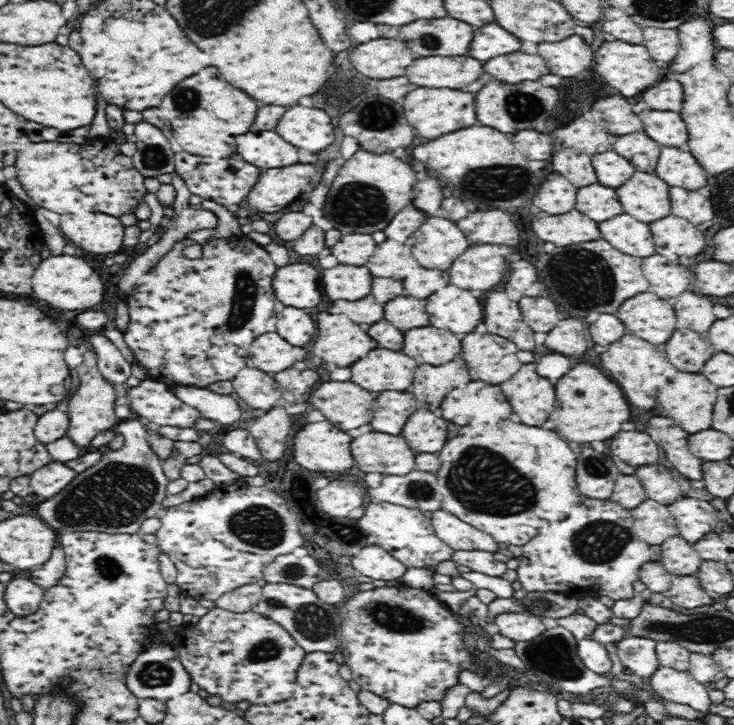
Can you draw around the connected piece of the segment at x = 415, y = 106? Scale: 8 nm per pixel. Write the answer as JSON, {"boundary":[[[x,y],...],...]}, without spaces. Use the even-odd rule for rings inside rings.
{"boundary":[[[416,88],[402,100],[406,120],[418,130],[424,138],[438,138],[448,132],[456,132],[460,128],[468,128],[476,124],[476,112],[474,112],[474,94],[462,92],[462,90],[450,90],[450,88]]]}

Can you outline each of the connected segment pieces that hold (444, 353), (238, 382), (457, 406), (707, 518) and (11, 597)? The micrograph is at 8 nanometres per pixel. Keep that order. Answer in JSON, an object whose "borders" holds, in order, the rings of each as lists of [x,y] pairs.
{"borders":[[[[434,326],[414,328],[404,334],[404,354],[412,356],[418,364],[446,364],[454,360],[460,352],[460,340],[448,332]]],[[[246,366],[231,380],[234,392],[252,408],[272,408],[280,398],[280,388],[273,376],[263,370]]],[[[475,377],[469,384],[454,388],[443,400],[440,406],[442,418],[462,427],[504,420],[512,414],[512,406],[502,390],[498,386],[488,386],[488,383]]],[[[681,496],[668,505],[680,536],[691,543],[696,543],[705,534],[718,530],[716,506],[710,506],[704,500]]],[[[12,579],[6,584],[5,601],[16,617],[34,614],[45,597],[45,588],[30,579]]]]}

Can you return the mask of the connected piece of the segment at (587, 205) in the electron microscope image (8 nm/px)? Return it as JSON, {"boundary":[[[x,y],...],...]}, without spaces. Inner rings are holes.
{"boundary":[[[590,184],[586,188],[580,188],[576,196],[576,210],[580,210],[596,222],[610,220],[612,216],[624,213],[620,206],[616,189],[606,188],[602,184]]]}

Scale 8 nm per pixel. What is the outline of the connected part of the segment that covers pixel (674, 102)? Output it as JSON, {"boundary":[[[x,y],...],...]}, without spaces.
{"boundary":[[[664,80],[642,92],[644,102],[652,110],[672,110],[678,112],[684,102],[684,89],[677,80]]]}

